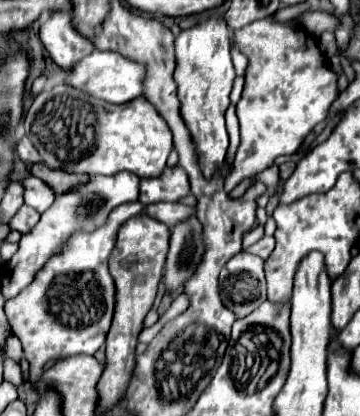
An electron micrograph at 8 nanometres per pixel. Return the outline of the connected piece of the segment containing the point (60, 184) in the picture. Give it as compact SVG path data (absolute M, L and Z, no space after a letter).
M29 164L27 168L29 168L31 176L37 176L47 186L51 186L51 190L55 192L55 196L65 194L65 192L73 190L75 186L87 184L91 180L89 174L69 174L65 170L55 170L55 168L49 168L45 164Z

